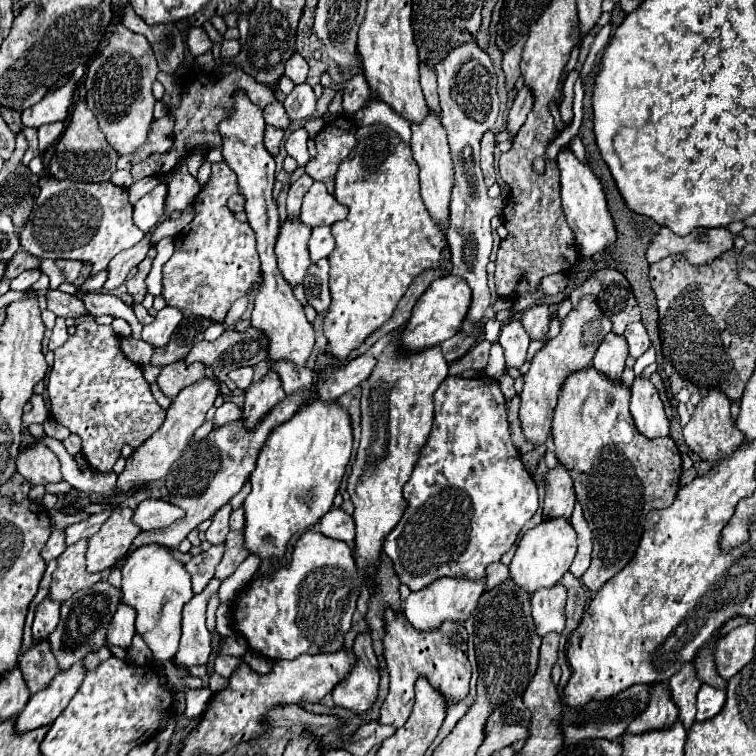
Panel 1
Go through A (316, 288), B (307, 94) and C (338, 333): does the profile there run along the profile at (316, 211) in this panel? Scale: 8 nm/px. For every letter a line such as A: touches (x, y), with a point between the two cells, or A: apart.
A: apart
B: apart
C: touches (344, 205)

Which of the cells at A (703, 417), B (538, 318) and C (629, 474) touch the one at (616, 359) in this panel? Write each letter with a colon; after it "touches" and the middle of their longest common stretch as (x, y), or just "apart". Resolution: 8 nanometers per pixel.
A: apart
B: apart
C: touches (605, 373)

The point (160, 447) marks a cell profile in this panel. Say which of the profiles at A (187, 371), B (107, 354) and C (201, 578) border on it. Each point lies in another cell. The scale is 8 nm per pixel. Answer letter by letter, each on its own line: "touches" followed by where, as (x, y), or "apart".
A: touches (189, 385)
B: touches (154, 432)
C: apart

